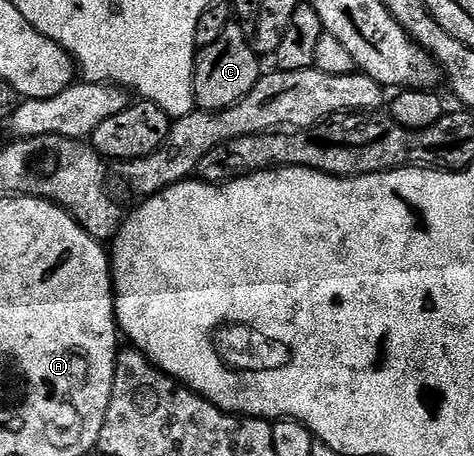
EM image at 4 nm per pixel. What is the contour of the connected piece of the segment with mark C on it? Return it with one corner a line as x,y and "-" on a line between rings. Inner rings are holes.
234,22
223,30
222,36
211,46
200,49
193,62
193,102
200,111
218,112
239,102
260,82
262,61
247,42
240,23

